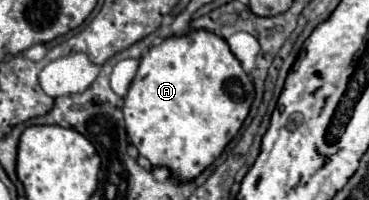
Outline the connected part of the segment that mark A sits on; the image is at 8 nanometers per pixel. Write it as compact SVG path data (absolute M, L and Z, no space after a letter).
M193 30L183 36L165 38L143 54L137 76L127 92L123 118L131 144L137 146L139 154L145 156L155 168L167 166L181 182L199 176L213 160L223 152L231 138L239 132L243 120L249 114L255 88L241 68L241 62L231 54L227 42L207 30Z

